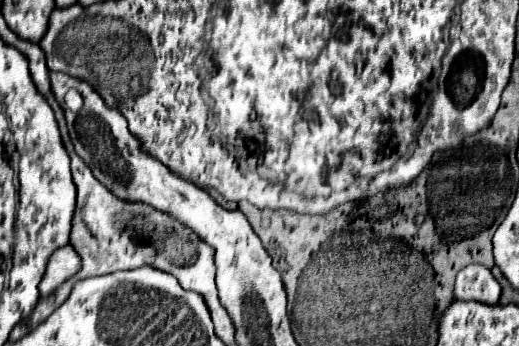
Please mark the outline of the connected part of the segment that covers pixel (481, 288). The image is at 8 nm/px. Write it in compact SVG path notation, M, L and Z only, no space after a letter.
M468 265L456 275L454 293L460 301L482 301L486 305L496 305L500 299L500 283L482 265Z

